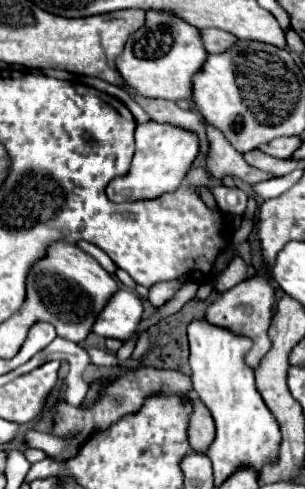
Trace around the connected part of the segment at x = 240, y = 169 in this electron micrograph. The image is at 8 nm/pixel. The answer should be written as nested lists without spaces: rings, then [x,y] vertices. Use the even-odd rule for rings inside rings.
[[[205,124],[205,126],[207,126],[209,144],[211,144],[209,158],[207,158],[207,170],[211,172],[211,176],[215,180],[221,180],[225,174],[237,176],[249,184],[257,184],[257,182],[273,178],[273,174],[269,174],[269,172],[263,172],[259,168],[251,168],[243,160],[243,154],[235,152],[235,148],[225,140],[225,136],[217,128],[213,128],[209,124]]]

